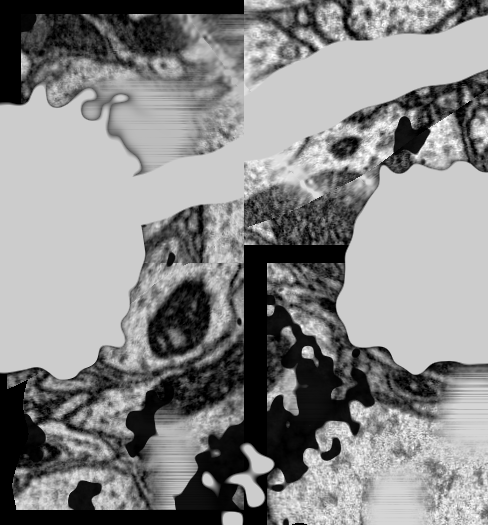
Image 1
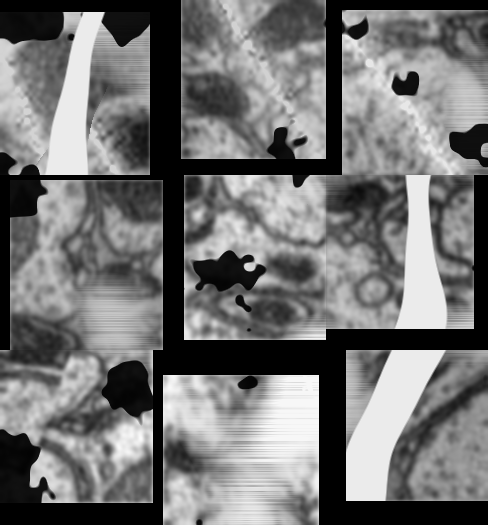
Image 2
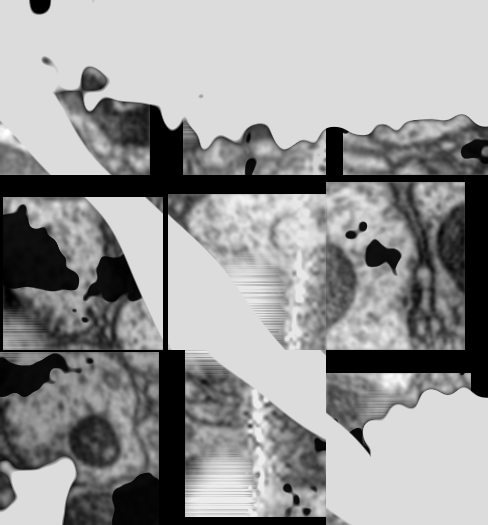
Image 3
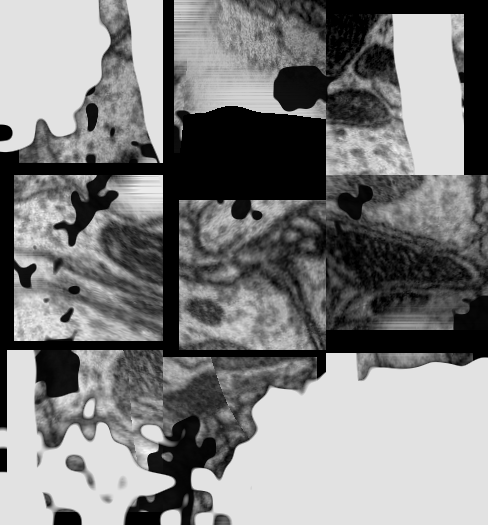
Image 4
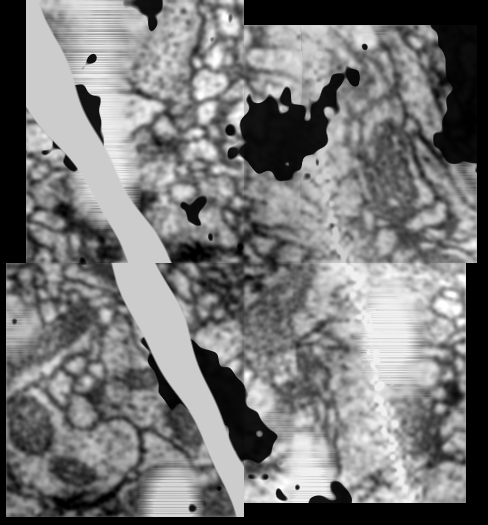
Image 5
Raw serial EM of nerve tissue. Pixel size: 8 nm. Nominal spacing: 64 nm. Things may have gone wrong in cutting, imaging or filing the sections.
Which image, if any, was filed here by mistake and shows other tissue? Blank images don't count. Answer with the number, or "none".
5

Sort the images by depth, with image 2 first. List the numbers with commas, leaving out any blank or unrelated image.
2, 4, 3, 1

